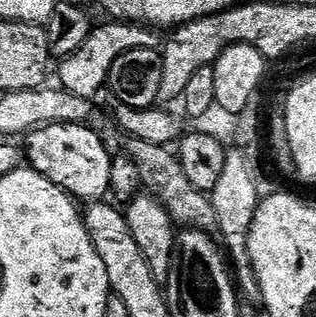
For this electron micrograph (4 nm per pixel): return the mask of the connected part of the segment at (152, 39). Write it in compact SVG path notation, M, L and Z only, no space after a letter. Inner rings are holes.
M124 20L110 21L110 26L98 25L87 36L87 40L82 44L77 51L71 56L60 59L59 65L61 65L61 82L60 85L64 89L70 90L75 96L83 96L90 100L96 99L96 94L100 92L105 86L105 81L110 81L111 75L114 73L113 65L115 60L119 60L119 56L123 56L127 52L132 50L156 50L162 44L161 38L156 29L148 24L138 24L135 22L127 22Z

